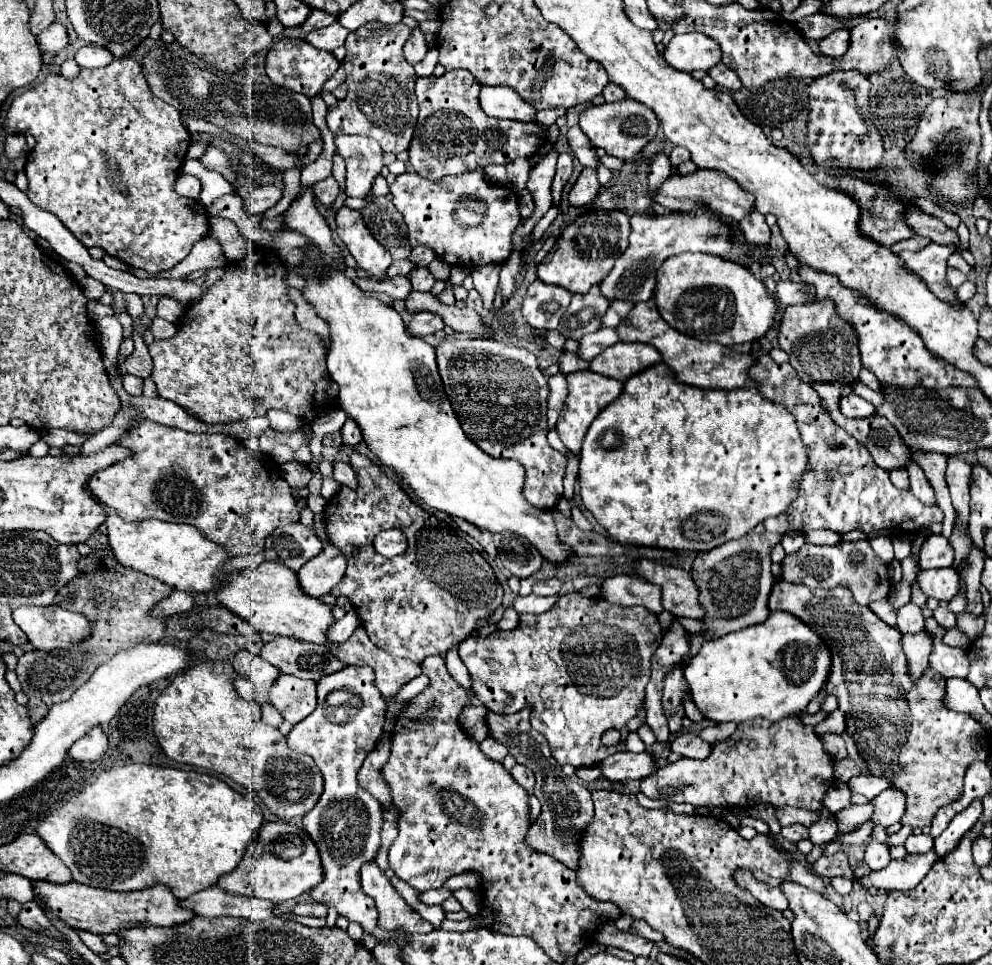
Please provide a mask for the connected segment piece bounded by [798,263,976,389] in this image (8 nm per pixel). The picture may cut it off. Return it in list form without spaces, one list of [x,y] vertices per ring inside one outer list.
[[[800,263],[798,267],[802,281],[816,285],[816,299],[832,299],[836,303],[836,311],[842,319],[850,321],[860,337],[860,355],[862,365],[870,369],[880,383],[892,383],[900,387],[912,387],[916,383],[924,383],[924,387],[932,389],[944,389],[944,387],[974,387],[972,375],[964,371],[956,371],[956,367],[948,367],[948,363],[940,363],[940,359],[932,359],[928,355],[928,349],[924,347],[924,341],[912,331],[910,327],[904,327],[900,319],[892,319],[892,315],[884,315],[876,311],[864,297],[850,291],[848,287],[840,285],[840,281],[834,275],[812,271],[810,265]]]

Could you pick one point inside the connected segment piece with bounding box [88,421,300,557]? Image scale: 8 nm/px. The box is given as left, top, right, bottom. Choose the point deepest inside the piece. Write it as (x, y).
(236, 498)

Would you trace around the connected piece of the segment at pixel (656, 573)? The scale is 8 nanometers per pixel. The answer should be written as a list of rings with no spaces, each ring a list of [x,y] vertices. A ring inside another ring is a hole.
[[[650,559],[638,561],[636,569],[644,579],[654,581],[662,587],[662,603],[664,609],[676,617],[690,617],[690,619],[704,619],[706,611],[700,607],[698,601],[698,587],[690,573],[674,567],[664,567]]]

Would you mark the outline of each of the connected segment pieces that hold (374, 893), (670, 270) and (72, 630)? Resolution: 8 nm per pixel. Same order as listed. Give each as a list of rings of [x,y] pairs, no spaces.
[[[368,863],[368,867],[364,867],[364,871],[360,873],[360,883],[364,893],[376,901],[376,907],[380,911],[380,927],[388,931],[404,927],[404,931],[418,933],[428,933],[434,929],[396,893],[396,889],[390,885],[388,877],[378,869],[376,863]]]
[[[678,255],[676,259],[666,259],[656,275],[656,305],[660,315],[666,319],[670,327],[676,331],[700,339],[700,341],[716,341],[720,345],[736,345],[736,343],[752,343],[766,335],[766,331],[774,325],[776,301],[766,291],[766,285],[756,279],[744,265],[716,259],[714,255]]]
[[[24,605],[14,611],[14,621],[28,635],[28,641],[34,649],[68,649],[92,635],[90,621],[84,615],[62,609],[60,605],[48,605],[48,607]]]

